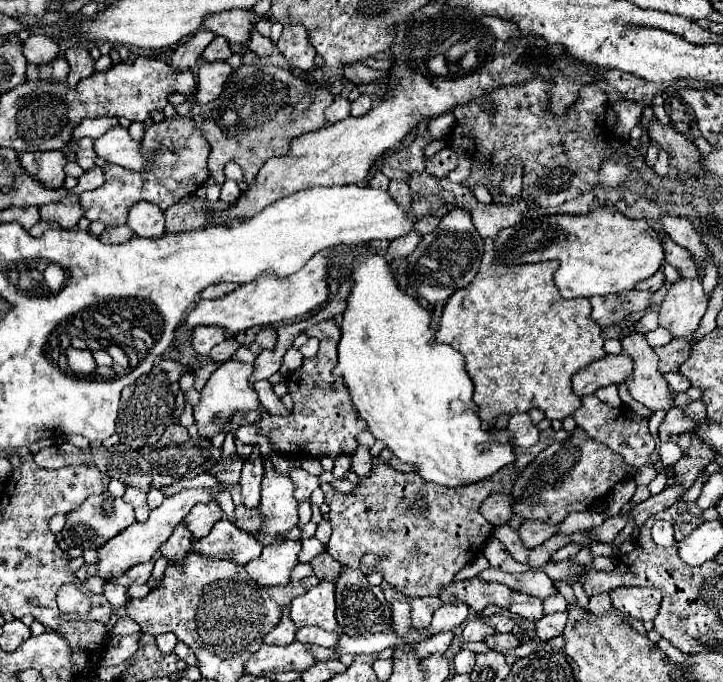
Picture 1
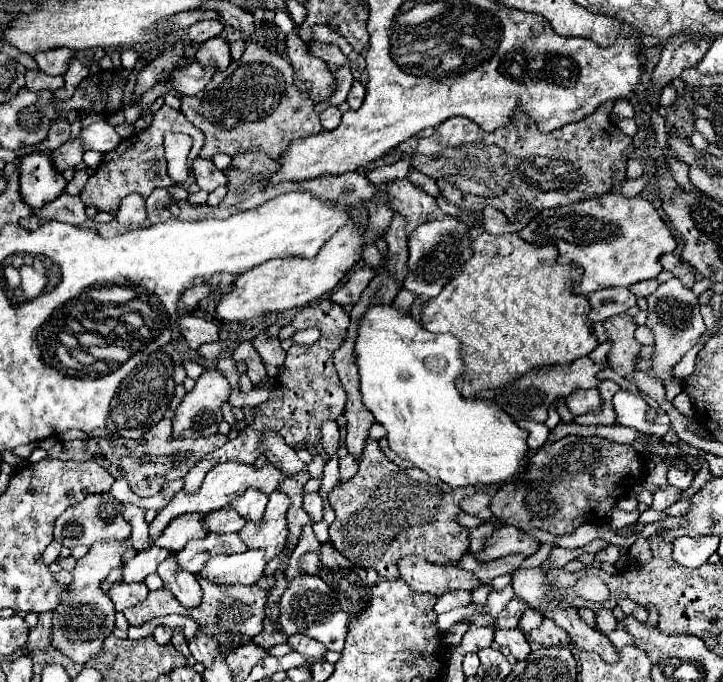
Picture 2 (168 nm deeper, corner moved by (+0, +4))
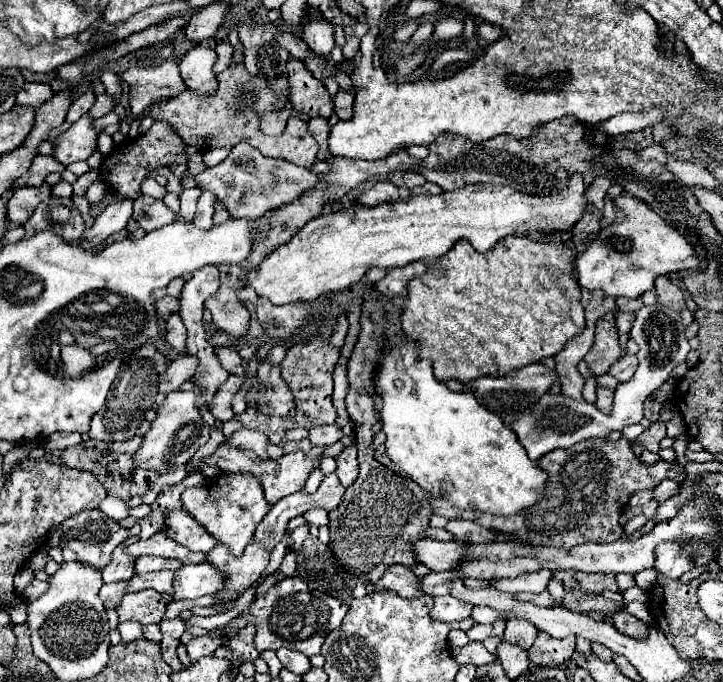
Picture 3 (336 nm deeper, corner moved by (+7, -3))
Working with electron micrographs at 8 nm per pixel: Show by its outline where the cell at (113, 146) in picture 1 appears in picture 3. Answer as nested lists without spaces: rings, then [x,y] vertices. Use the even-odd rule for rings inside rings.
[[[83,114],[67,132],[59,136],[53,148],[53,156],[57,156],[63,166],[69,166],[77,160],[87,160],[97,150],[97,132],[93,130],[93,118],[89,114]]]

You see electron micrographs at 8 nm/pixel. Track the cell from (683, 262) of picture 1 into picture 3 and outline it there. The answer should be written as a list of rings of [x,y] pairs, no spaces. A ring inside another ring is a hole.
[[[657,276],[655,280],[655,290],[657,290],[657,302],[667,304],[669,308],[677,308],[679,312],[685,308],[685,296],[677,284],[669,280],[669,276]]]

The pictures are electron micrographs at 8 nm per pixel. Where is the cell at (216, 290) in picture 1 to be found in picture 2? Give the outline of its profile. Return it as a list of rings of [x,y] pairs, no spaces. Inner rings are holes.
[[[202,283],[202,285],[192,285],[192,287],[188,287],[188,289],[180,295],[180,303],[182,303],[184,307],[194,307],[194,305],[198,305],[200,299],[204,299],[204,297],[208,297],[208,295],[210,295],[210,289],[208,289],[206,283]]]

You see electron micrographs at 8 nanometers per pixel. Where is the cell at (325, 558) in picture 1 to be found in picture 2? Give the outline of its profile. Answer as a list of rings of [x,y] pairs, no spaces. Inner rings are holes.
[[[306,553],[306,555],[302,555],[302,559],[300,559],[300,569],[302,569],[304,573],[308,573],[308,575],[316,575],[316,573],[318,573],[318,563],[320,563],[318,553]]]

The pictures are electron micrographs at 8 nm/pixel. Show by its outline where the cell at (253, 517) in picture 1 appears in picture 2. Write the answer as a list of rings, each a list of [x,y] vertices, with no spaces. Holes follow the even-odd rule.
[[[218,509],[204,515],[204,529],[208,533],[238,533],[246,525],[246,519],[236,517],[232,509]]]

